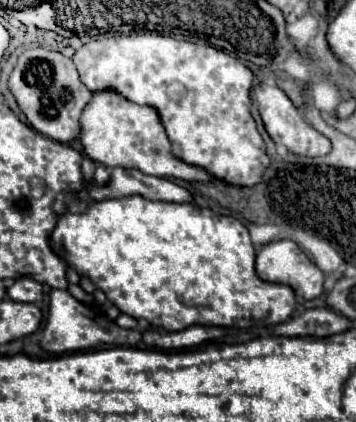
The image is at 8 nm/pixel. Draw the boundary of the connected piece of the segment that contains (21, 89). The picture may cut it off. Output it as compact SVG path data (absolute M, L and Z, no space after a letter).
M41 46L27 48L15 62L13 72L9 74L7 88L17 100L19 110L27 116L29 124L57 140L57 142L73 142L79 136L79 116L85 104L91 100L91 92L79 80L75 64L65 58L61 52L53 52Z

